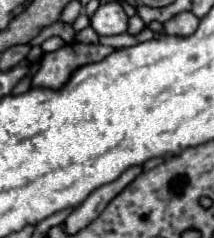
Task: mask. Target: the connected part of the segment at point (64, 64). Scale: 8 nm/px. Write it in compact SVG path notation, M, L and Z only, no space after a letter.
M72 41L70 45L64 45L62 49L46 53L42 57L42 65L32 79L32 87L62 87L72 75L72 71L76 71L86 63L96 63L112 51L114 47L106 47L100 43L84 45Z

